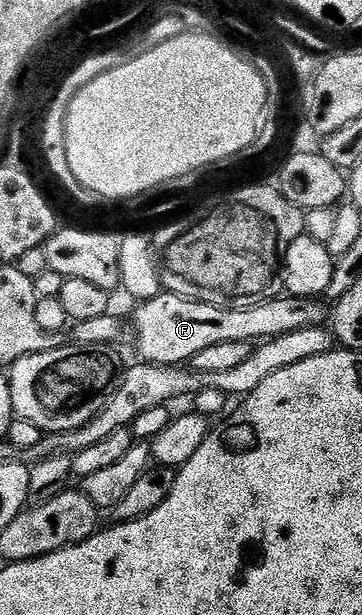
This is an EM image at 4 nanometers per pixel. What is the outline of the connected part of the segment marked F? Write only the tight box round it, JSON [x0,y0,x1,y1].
[134,293,328,367]

